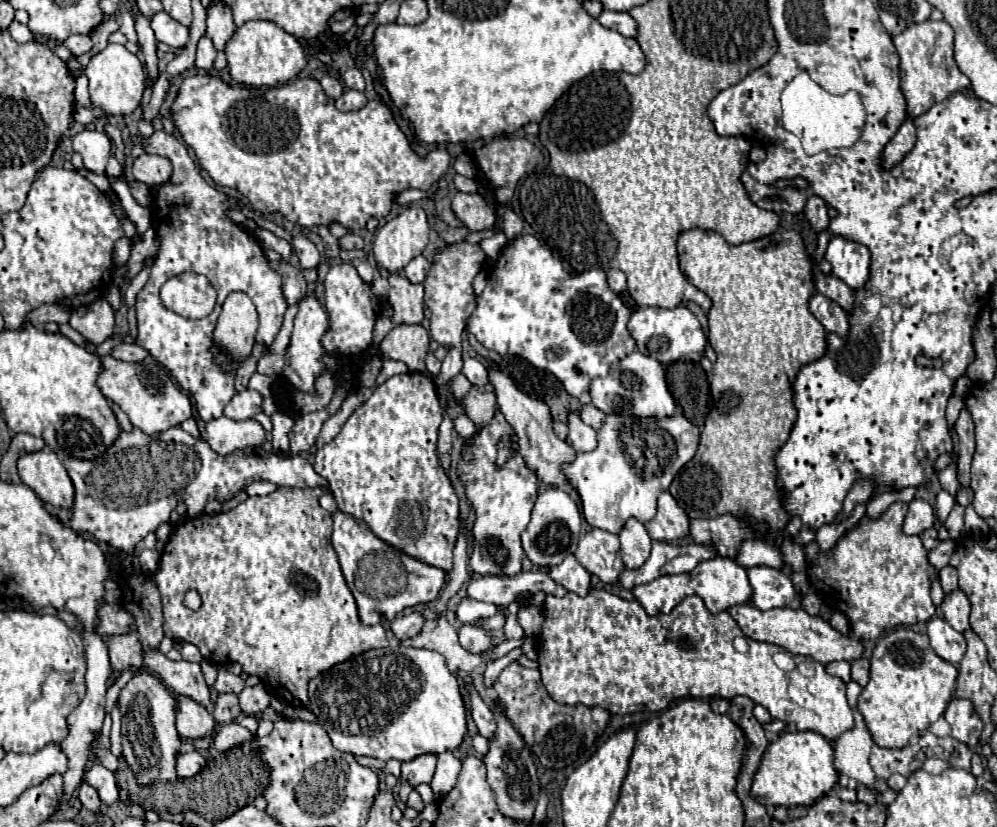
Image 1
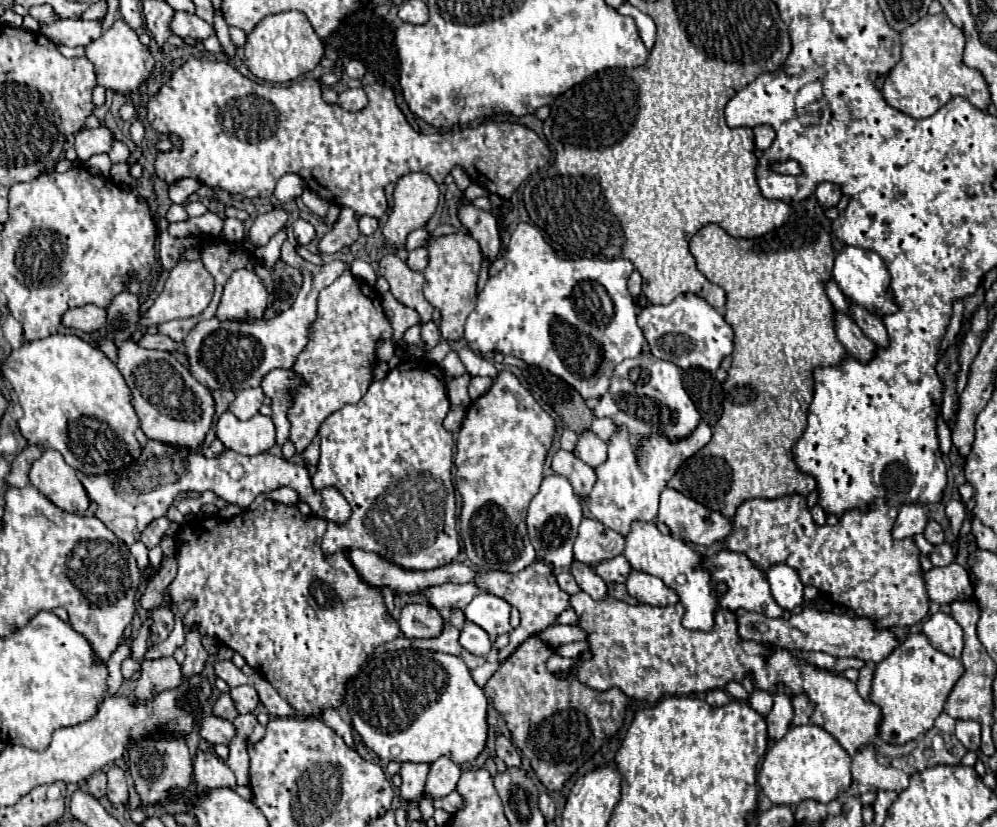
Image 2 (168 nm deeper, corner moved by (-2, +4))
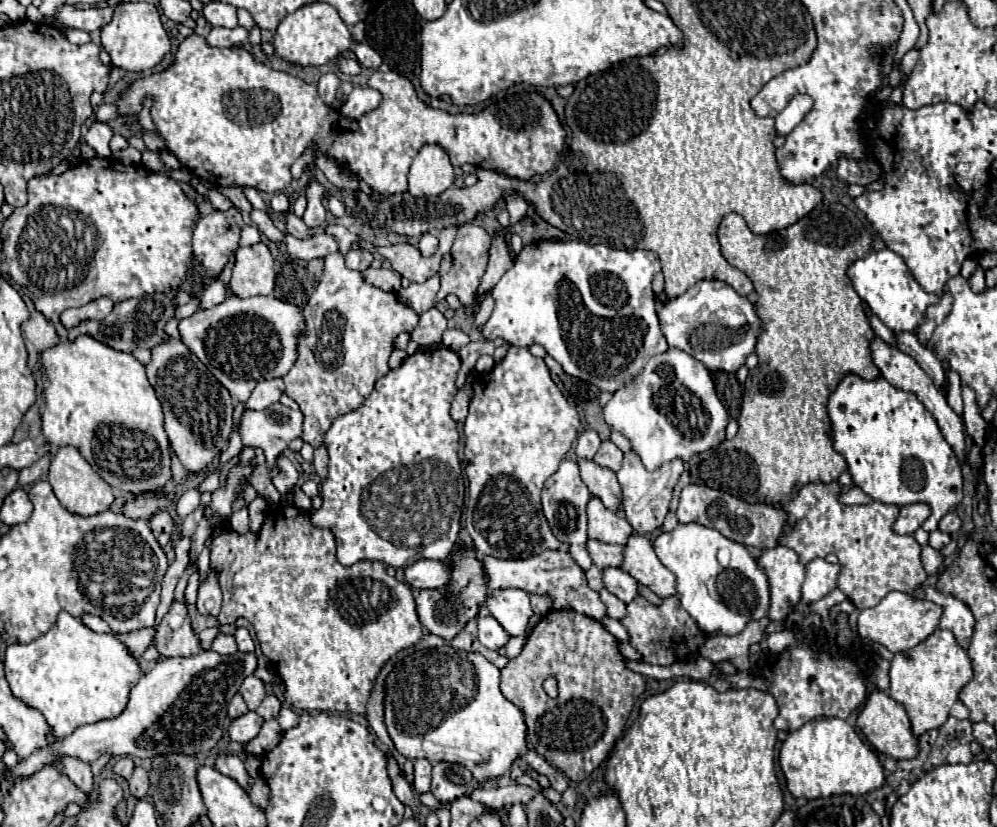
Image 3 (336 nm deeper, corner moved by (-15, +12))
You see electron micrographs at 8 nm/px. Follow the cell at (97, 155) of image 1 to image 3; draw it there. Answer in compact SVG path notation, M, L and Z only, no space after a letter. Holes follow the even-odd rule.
M93 122L89 126L89 132L85 134L85 142L95 148L99 158L109 158L111 156L111 150L109 150L111 136L113 136L113 132L105 122Z

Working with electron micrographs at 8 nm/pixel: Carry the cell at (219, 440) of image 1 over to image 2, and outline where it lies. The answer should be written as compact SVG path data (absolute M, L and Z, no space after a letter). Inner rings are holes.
M224 412L216 424L218 440L238 454L260 454L276 444L276 432L272 418L256 414L242 422L234 414Z

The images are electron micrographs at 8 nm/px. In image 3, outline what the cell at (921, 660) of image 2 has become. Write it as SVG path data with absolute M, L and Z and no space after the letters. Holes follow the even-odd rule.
M937 628L927 640L923 640L915 648L895 654L889 676L891 676L889 696L905 708L911 720L913 734L921 736L927 730L943 726L951 706L959 698L961 688L971 680L973 668L971 668L971 658L955 642L953 634L949 630Z

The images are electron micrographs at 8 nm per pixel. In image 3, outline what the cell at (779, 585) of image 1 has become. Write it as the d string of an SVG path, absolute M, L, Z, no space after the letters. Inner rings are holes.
M821 558L811 560L807 564L807 578L803 582L803 600L807 602L815 602L825 598L831 590L837 588L839 582L839 572L841 572L841 564L829 564Z

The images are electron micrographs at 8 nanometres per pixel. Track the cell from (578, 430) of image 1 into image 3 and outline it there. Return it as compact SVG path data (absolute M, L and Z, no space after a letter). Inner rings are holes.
M607 440L601 444L601 448L593 460L595 460L595 464L599 464L603 468L611 468L613 472L617 472L621 468L621 462L623 462L623 452L611 440Z

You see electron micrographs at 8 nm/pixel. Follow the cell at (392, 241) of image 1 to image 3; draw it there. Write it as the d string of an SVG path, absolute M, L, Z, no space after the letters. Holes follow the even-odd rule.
M425 144L409 170L409 192L415 198L439 196L453 186L455 174L449 154L439 144Z

